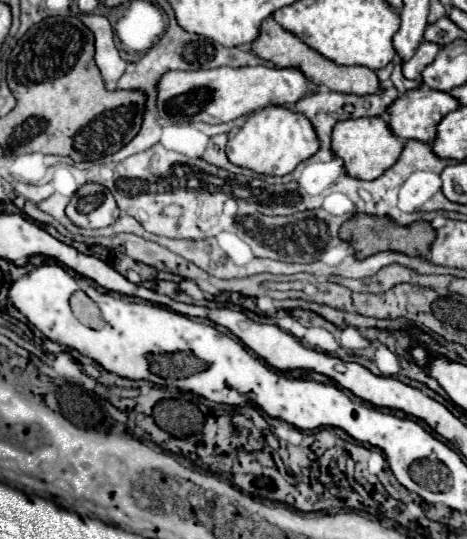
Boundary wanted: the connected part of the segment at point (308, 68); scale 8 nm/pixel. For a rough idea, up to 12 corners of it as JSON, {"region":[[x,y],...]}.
{"region":[[274,18],[264,20],[256,56],[296,66],[334,92],[380,92],[374,70],[340,66]]}

